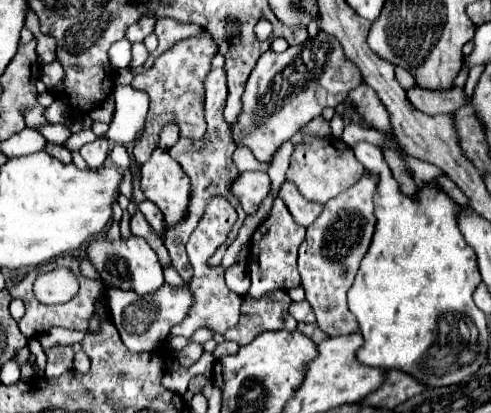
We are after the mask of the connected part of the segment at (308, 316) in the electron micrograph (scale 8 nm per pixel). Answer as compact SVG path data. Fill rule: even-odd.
M300 301L300 303L292 303L290 305L290 315L296 319L296 321L304 321L304 323L314 323L314 311L310 307L308 301Z

